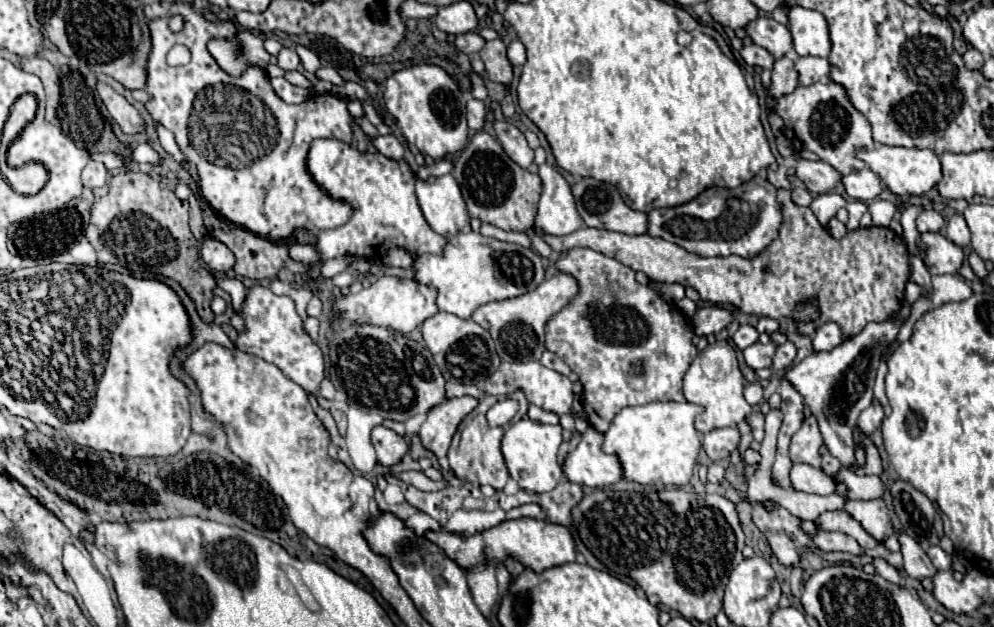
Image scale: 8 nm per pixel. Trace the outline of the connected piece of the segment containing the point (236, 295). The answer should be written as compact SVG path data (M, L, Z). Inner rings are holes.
M224 276L224 278L218 278L218 286L230 294L230 298L232 298L232 308L234 308L234 312L240 316L240 314L242 314L240 306L242 306L244 296L246 296L246 286L242 284L242 280L226 278L226 276Z

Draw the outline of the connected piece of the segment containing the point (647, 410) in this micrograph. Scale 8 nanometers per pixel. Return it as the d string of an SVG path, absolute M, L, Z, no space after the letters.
M650 402L644 406L632 406L618 412L612 420L610 430L604 434L604 452L618 454L624 468L624 478L638 482L638 484L652 484L652 486L684 486L690 482L694 464L702 450L702 442L694 428L694 418L704 408L690 402Z

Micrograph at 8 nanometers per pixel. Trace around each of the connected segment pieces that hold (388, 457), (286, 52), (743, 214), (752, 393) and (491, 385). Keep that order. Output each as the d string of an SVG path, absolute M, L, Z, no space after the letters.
M376 426L372 430L372 444L376 448L378 462L382 466L398 464L402 460L402 456L408 452L408 444L404 442L404 438L384 426Z
M282 48L276 58L278 58L278 66L282 70L296 70L300 64L300 58L292 48Z
M758 174L740 188L708 188L686 204L652 210L648 234L676 242L698 256L738 254L742 258L754 258L778 236L780 224L782 208L776 200L776 188Z
M750 382L750 384L744 388L744 398L746 398L746 402L748 402L750 406L758 404L758 402L762 400L762 386L760 386L760 382Z
M536 360L516 362L516 364L502 362L500 368L498 368L498 372L494 372L494 376L490 376L486 380L486 386L484 386L484 392L492 394L492 396L508 396L514 390L522 390L526 394L526 398L528 398L530 404L540 406L540 408L550 410L550 412L556 412L558 416L566 414L570 410L570 406L572 406L572 400L574 400L572 382L566 376L558 374L556 370L550 370L550 368L542 366Z

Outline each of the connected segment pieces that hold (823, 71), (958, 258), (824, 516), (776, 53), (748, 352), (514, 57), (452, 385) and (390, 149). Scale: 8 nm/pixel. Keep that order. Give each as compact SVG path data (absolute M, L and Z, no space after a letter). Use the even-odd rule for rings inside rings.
M804 56L800 60L796 60L796 70L800 74L800 84L810 86L816 84L820 80L828 80L830 76L830 62L828 58L814 58L814 56Z
M938 232L920 234L918 256L924 260L932 276L956 274L964 262L964 250Z
M834 510L834 512L822 512L816 520L816 526L820 530L832 530L832 532L844 532L848 536L852 536L862 548L876 548L882 542L874 540L860 522L856 522L848 512L844 510Z
M762 16L746 26L748 36L754 44L766 48L774 58L782 58L792 50L792 34L788 26L776 22L774 18Z
M754 342L752 346L744 348L742 354L744 354L744 360L750 368L758 370L758 368L768 368L772 366L772 356L774 356L774 348L776 344L770 342L770 344L760 344L760 342Z
M514 40L510 46L508 46L508 60L512 64L524 64L526 62L526 48L520 40Z
M452 380L452 382L446 382L446 386L444 386L444 392L446 392L446 398L456 398L456 396L466 396L466 394L470 394L470 396L482 396L482 392L476 388L476 386L466 386L466 384L462 384L462 382L458 382L458 380Z
M378 136L378 138L372 140L372 146L388 158L394 158L394 160L404 158L404 146L396 136Z

